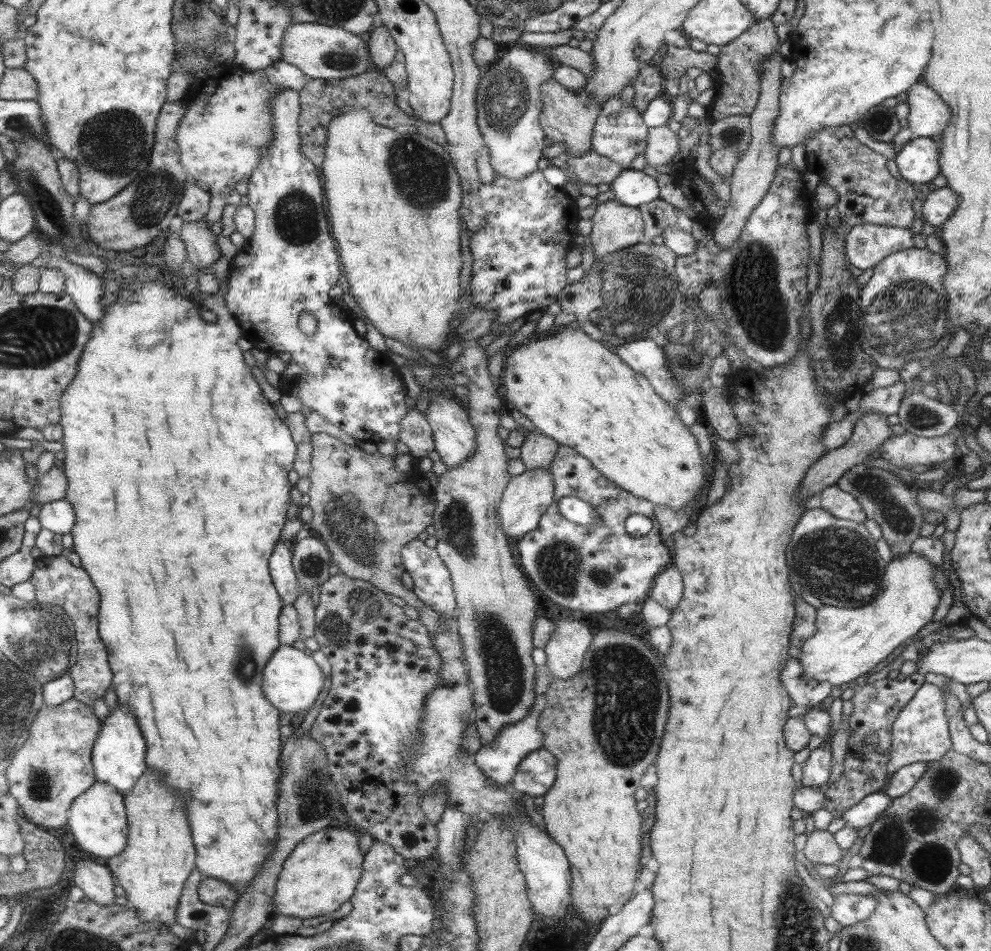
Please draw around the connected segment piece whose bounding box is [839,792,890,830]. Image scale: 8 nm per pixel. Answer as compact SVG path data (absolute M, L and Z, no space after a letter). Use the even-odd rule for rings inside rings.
M875 792L864 796L839 818L844 821L845 826L859 830L876 823L877 817L889 806L890 798L884 792Z

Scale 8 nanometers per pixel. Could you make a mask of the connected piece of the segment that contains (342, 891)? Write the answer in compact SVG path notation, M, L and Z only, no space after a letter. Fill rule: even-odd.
M331 826L308 834L282 864L274 894L274 914L313 918L319 914L330 914L343 902L352 898L362 878L363 854L357 838L343 830L343 826Z

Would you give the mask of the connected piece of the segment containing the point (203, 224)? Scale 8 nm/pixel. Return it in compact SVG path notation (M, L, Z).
M205 220L183 223L179 238L186 248L186 262L195 267L196 273L210 267L221 255L214 245L215 238L209 230L210 224Z

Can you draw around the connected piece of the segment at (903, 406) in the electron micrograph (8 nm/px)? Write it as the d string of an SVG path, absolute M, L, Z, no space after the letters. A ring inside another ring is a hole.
M914 388L900 400L896 414L905 433L920 437L943 436L957 426L957 414L952 405L925 397L920 388Z

